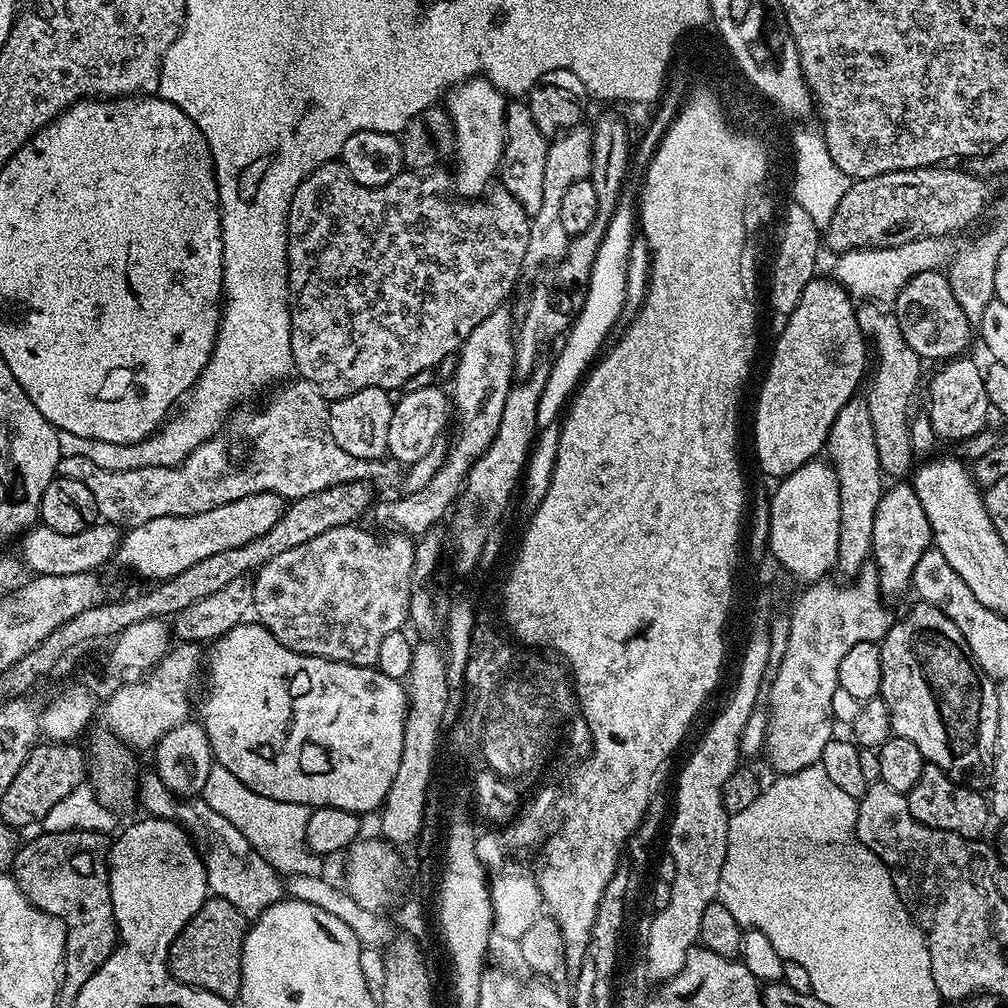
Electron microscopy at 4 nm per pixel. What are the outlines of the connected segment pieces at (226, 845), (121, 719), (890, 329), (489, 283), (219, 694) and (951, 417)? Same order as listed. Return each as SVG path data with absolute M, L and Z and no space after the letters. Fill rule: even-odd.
M149 772L148 775L144 776L145 774L139 781L139 805L142 808L144 806L145 810L148 811L145 813L149 817L161 820L175 820L188 833L196 852L200 856L200 860L204 863L206 878L208 879L208 890L211 895L226 898L226 902L230 902L230 906L238 906L240 913L249 918L261 916L271 904L276 904L282 899L286 892L286 884L281 873L272 868L270 862L266 862L266 858L262 858L262 854L258 854L258 850L254 850L254 846L250 846L250 842L246 842L246 838L242 834L242 830L238 830L238 826L232 825L227 818L222 818L222 814L218 814L218 810L213 810L203 798L179 800L176 797L179 795L173 789L166 787L156 773Z
M177 643L164 655L162 662L148 669L139 678L132 678L108 701L103 701L102 716L111 731L118 734L131 749L155 749L156 744L168 731L189 719L188 699L196 684L196 675L202 672L202 648L199 643Z
M868 302L856 309L856 321L865 337L869 341L876 343L876 356L874 352L874 364L876 360L876 373L867 381L868 392L866 391L866 399L870 406L870 420L874 422L874 446L878 446L878 462L880 470L888 478L904 478L904 476L913 471L914 455L911 446L911 426L910 413L908 407L912 404L912 399L916 396L916 387L920 384L920 367L922 361L918 354L914 354L914 350L910 350L910 342L906 342L906 338L902 338L902 326L898 326L895 315L891 311L888 312L887 307L881 306L876 302Z
M329 162L314 169L294 190L288 211L288 299L292 310L290 350L295 371L303 379L318 386L329 402L358 394L358 390L367 388L403 389L407 380L442 363L448 355L451 357L459 353L466 338L470 338L470 330L474 330L478 322L490 318L490 314L501 311L503 304L500 303L511 294L520 276L520 268L525 267L526 246L530 242L530 218L514 194L496 186L479 198L453 198L427 188L420 176L423 175L405 170L386 182L386 186L367 188L350 178L343 163Z
M243 622L234 626L229 632L222 633L220 637L211 641L208 649L206 652L208 693L204 696L204 705L201 706L198 716L209 736L209 744L217 765L230 770L239 782L250 786L254 794L262 794L278 802L304 804L310 810L332 807L342 811L365 814L364 812L372 811L375 813L383 805L390 786L394 782L394 774L398 774L398 762L402 758L402 746L404 745L404 720L408 717L408 693L401 681L386 678L386 674L382 674L375 667L359 668L337 660L298 654L282 646L282 642L278 642L278 638L274 638L274 634L270 634L270 630L266 630L259 622Z
M953 358L943 365L944 368L932 380L928 390L926 413L933 424L933 430L941 441L956 440L963 442L986 428L990 409L986 398L984 373L981 365L968 358Z

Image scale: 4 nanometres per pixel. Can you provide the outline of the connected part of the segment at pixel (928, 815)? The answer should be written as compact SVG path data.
M925 763L922 778L918 778L918 786L914 786L914 790L906 794L910 814L918 822L931 828L953 832L968 840L981 839L985 835L983 832L988 828L988 820L990 821L990 804L985 793L983 796L964 784L967 783L957 782L938 766Z

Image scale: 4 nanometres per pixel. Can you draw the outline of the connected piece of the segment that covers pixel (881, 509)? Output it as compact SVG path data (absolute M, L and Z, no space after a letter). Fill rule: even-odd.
M908 482L893 484L896 485L891 485L879 500L874 518L874 535L871 538L871 557L879 574L880 593L888 600L900 597L906 590L909 591L914 567L934 542L932 527L913 485Z

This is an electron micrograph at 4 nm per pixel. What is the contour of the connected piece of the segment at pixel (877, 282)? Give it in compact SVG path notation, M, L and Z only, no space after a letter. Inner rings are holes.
M935 239L915 240L893 248L856 248L852 252L841 252L835 257L834 279L857 301L895 301L902 286L906 286L914 274L937 271L936 244Z

